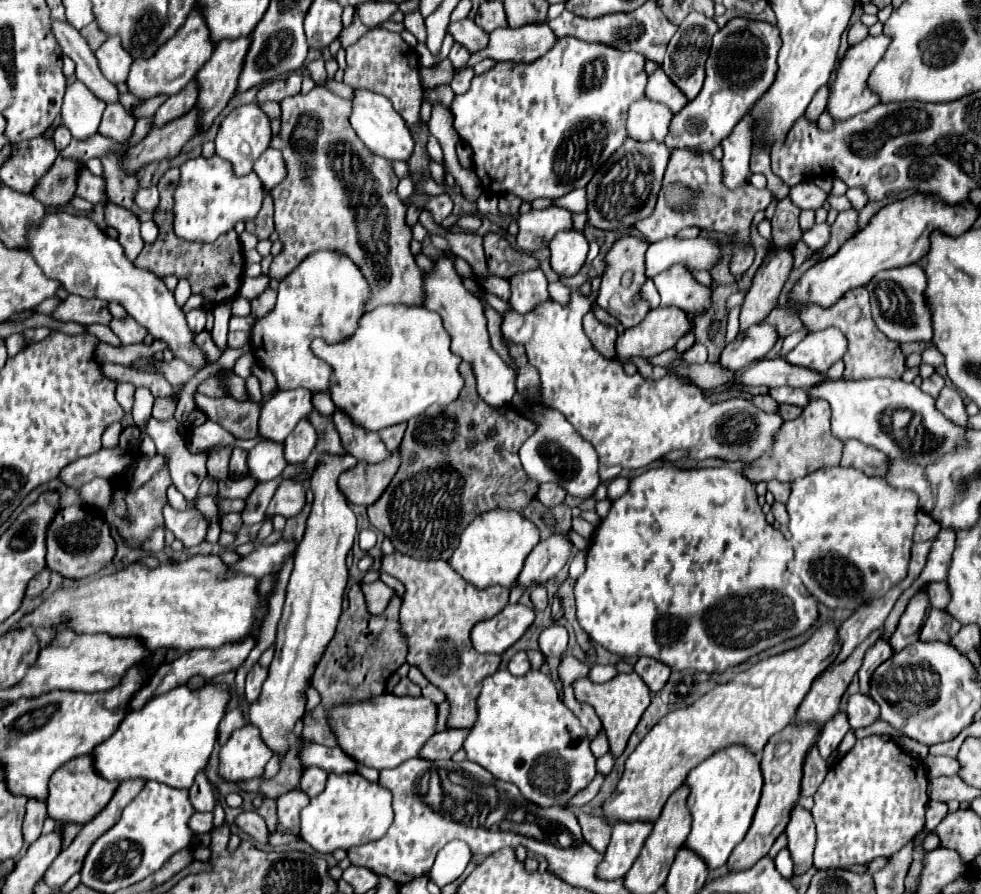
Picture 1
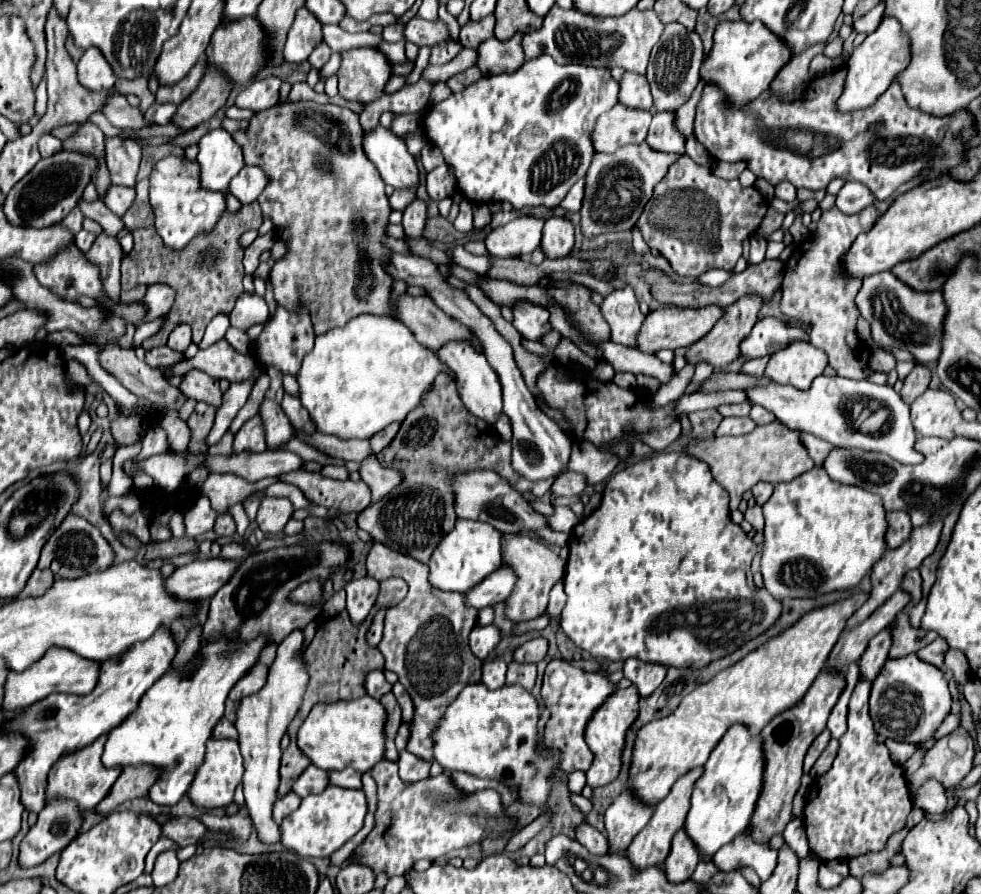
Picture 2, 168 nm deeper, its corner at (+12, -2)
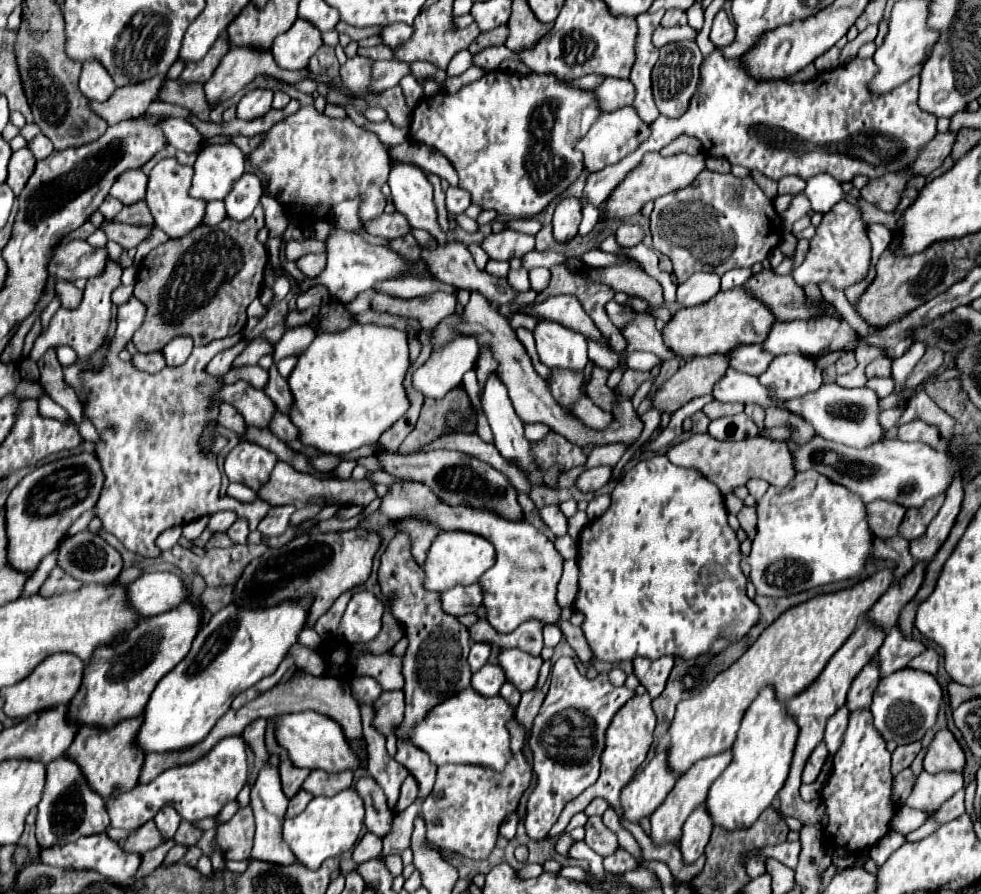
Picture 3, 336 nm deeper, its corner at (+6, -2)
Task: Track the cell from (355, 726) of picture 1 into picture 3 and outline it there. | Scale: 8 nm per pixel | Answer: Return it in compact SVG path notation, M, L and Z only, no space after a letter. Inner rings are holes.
M314 711L280 715L274 721L274 737L276 737L278 745L288 751L288 757L294 767L322 769L328 773L338 773L344 769L352 769L352 771L360 769L358 755L346 743L342 729L332 719L326 719L326 715L318 715Z

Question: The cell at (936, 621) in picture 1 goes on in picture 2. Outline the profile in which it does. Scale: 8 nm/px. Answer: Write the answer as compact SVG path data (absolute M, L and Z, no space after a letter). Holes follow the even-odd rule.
M908 609L900 611L900 615L894 619L894 629L892 629L892 649L890 657L904 657L908 653L916 653L928 643L936 639L936 631L924 631L924 629L914 629L910 625Z

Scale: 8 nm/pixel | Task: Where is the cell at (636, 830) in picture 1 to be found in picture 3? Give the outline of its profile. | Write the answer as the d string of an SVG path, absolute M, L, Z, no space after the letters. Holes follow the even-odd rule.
M668 751L656 753L644 769L632 777L628 785L620 791L620 801L624 807L624 819L638 823L638 819L648 817L672 791L678 775L668 767Z

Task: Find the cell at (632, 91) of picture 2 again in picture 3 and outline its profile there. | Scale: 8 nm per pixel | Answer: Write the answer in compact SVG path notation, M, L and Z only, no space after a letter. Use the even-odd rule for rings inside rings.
M604 79L600 87L592 89L592 95L602 113L616 111L634 101L634 89L628 79Z

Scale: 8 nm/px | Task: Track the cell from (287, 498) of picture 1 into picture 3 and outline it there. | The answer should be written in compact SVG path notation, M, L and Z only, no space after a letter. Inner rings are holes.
M282 505L282 507L270 507L270 511L266 513L266 517L258 523L258 531L264 537L274 537L274 535L282 535L288 529L288 521L290 515L294 513L294 507L290 505Z

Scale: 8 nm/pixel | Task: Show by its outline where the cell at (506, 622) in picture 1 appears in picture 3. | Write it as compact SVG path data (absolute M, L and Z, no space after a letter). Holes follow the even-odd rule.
M472 643L472 649L470 649L470 655L468 655L468 665L470 665L470 671L476 673L486 661L488 661L488 655L490 655L490 647L486 643Z

